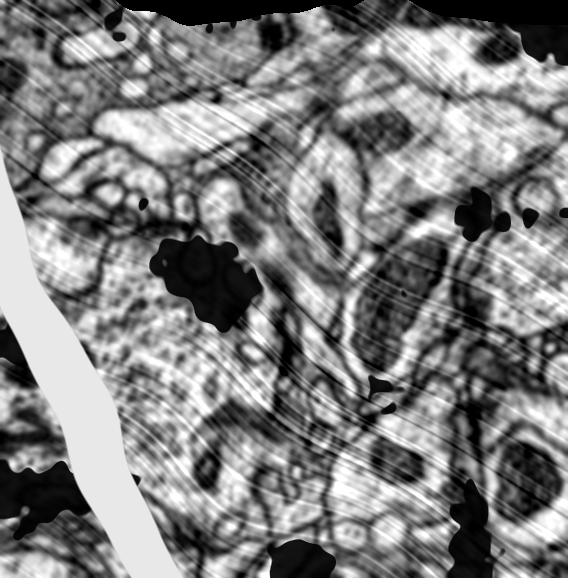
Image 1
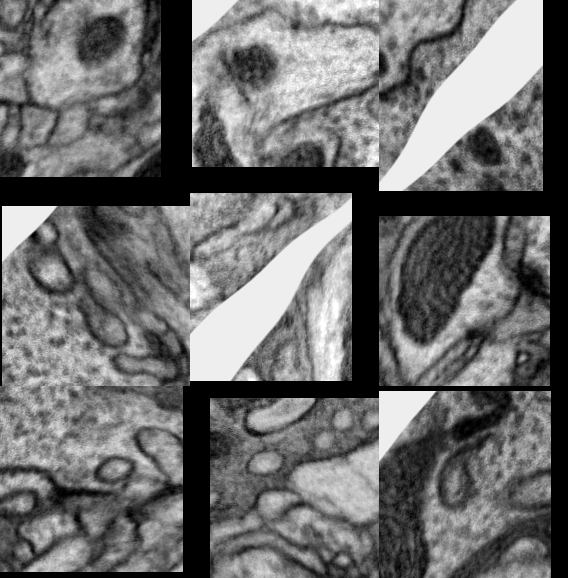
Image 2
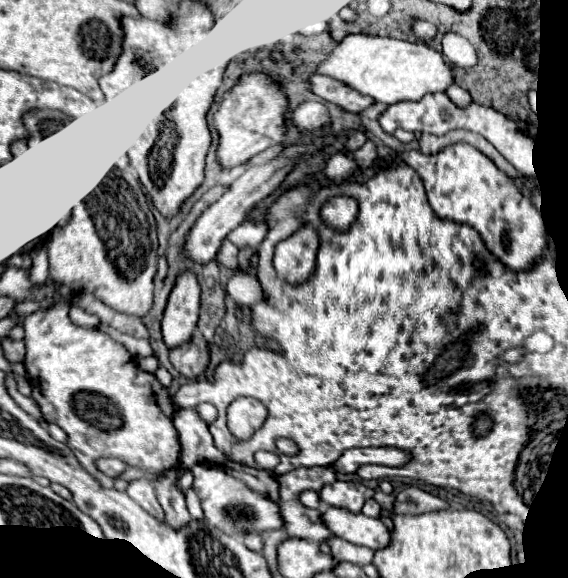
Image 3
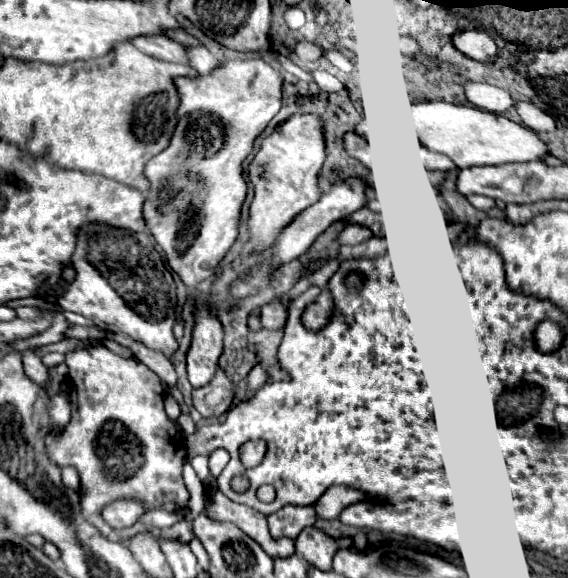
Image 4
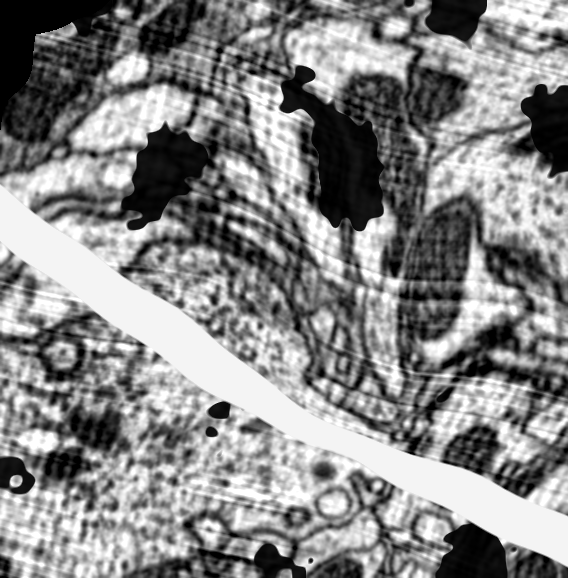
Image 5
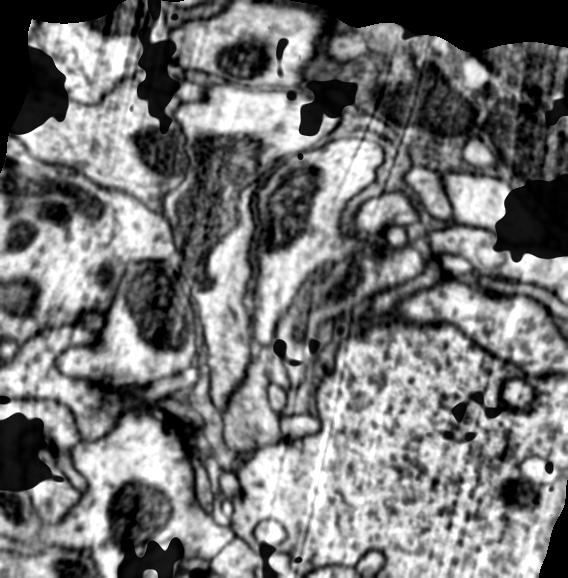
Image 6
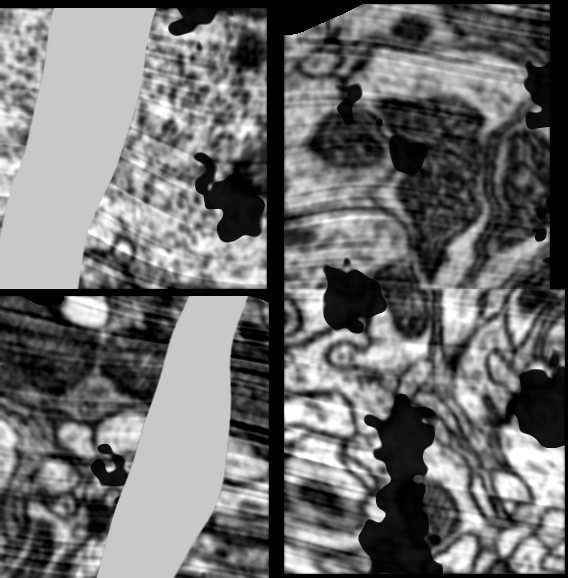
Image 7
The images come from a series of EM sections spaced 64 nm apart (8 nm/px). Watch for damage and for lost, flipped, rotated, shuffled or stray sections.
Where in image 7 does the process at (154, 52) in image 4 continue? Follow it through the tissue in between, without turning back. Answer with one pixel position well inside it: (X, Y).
(321, 62)

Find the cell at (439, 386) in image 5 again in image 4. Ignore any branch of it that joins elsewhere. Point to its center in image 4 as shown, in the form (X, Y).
(154, 361)

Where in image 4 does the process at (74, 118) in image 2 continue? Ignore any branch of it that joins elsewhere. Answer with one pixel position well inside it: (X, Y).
(143, 545)

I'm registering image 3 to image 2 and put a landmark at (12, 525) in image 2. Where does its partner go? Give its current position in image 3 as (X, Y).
(378, 485)

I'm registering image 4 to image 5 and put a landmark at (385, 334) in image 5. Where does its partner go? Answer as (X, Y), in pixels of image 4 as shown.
(200, 314)

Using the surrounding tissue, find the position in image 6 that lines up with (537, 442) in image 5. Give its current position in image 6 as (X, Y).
(64, 513)

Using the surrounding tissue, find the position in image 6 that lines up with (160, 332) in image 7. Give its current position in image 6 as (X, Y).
(534, 108)

